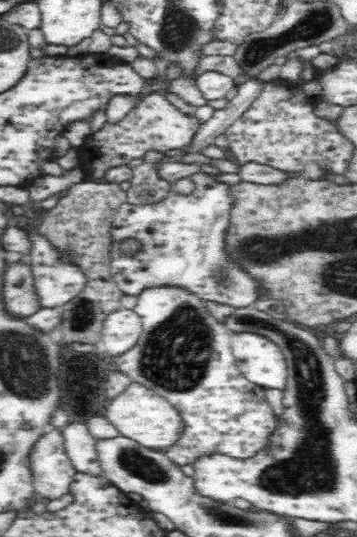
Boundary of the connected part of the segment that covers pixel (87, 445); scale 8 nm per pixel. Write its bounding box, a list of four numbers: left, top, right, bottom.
[63,422,100,474]

